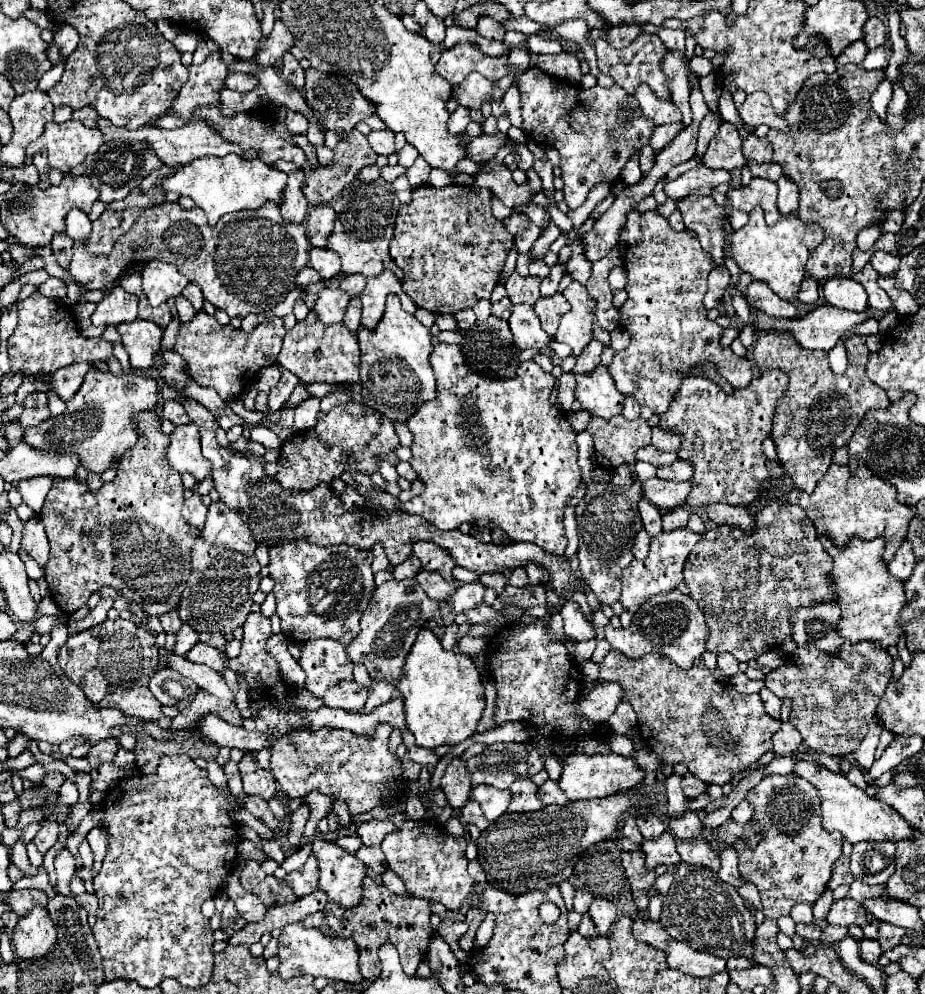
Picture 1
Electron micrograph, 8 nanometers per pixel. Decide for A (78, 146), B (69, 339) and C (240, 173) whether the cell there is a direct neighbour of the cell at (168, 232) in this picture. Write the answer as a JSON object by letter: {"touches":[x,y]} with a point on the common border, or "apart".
{"A":"apart","B":"apart","C":{"touches":[231,212]}}

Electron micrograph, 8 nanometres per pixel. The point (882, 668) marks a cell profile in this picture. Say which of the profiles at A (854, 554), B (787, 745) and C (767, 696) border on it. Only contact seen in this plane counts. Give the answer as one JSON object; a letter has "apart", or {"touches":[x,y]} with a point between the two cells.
{"A":{"touches":[866,640]},"B":{"touches":[798,731]},"C":{"touches":[773,692]}}

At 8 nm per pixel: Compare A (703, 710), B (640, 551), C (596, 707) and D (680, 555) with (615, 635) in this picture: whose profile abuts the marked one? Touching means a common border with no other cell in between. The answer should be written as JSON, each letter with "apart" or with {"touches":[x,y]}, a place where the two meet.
{"A":{"touches":[659,654]},"B":"apart","C":"apart","D":{"touches":[654,596]}}

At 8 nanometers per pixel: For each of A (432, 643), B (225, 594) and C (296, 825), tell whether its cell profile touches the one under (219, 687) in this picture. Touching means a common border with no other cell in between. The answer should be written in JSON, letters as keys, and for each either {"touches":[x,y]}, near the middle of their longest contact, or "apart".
{"A":"apart","B":"apart","C":"apart"}

